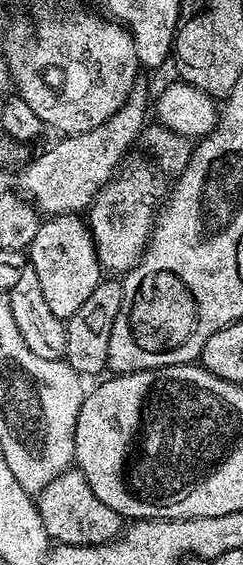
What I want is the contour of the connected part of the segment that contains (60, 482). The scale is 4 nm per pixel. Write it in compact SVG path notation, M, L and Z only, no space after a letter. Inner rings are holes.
M75 467L63 471L49 486L40 490L36 507L47 535L61 545L91 546L109 543L118 538L123 529L122 516L93 493L88 479Z

